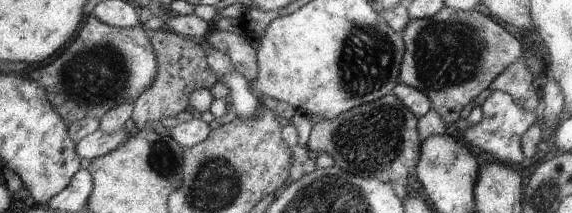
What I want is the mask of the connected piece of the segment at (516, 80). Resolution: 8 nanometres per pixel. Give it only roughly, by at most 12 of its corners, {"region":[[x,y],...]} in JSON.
{"region":[[520,55],[492,79],[488,89],[512,95],[518,107],[540,111]]}

